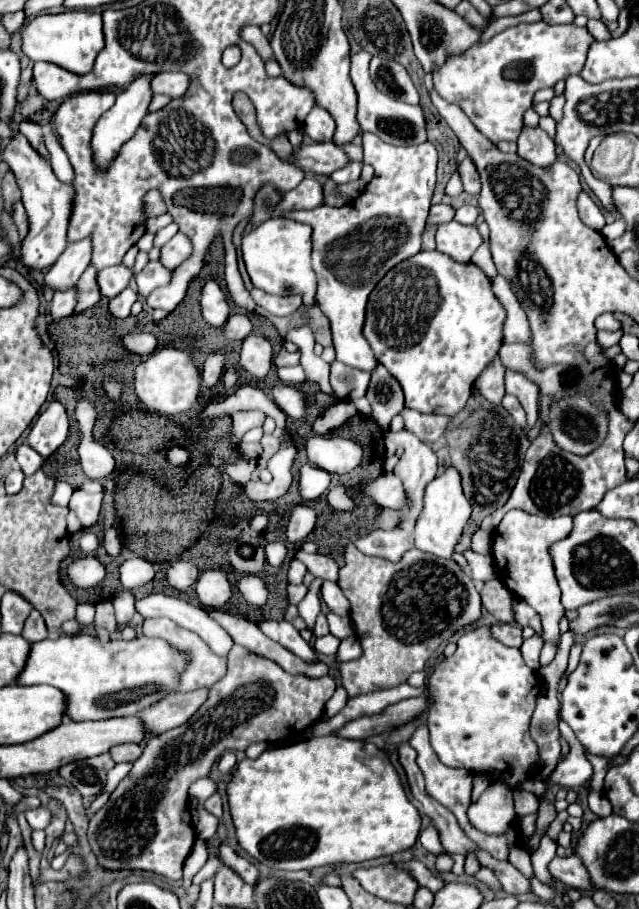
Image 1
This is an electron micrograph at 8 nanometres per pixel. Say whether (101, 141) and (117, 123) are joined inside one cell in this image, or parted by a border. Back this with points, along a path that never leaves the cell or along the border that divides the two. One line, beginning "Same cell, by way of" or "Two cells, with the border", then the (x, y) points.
Same cell, by way of (110, 132)

